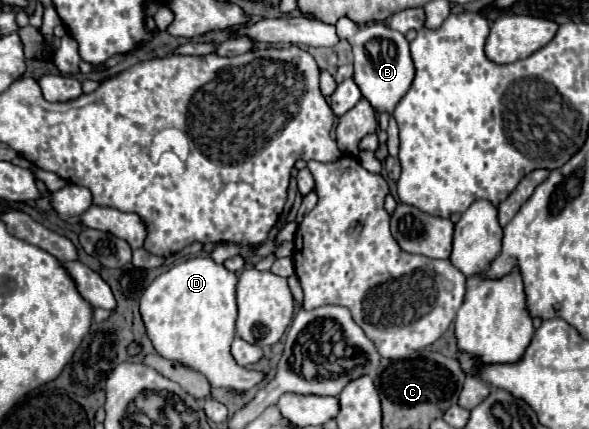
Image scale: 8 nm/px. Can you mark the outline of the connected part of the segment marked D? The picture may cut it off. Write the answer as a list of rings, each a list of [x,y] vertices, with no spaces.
[[[192,257],[174,263],[166,273],[158,275],[140,299],[140,315],[154,349],[164,359],[174,359],[194,367],[202,373],[212,387],[250,389],[262,381],[262,373],[238,367],[230,355],[230,345],[236,335],[236,283],[238,275],[224,265],[214,263],[210,257]]]

